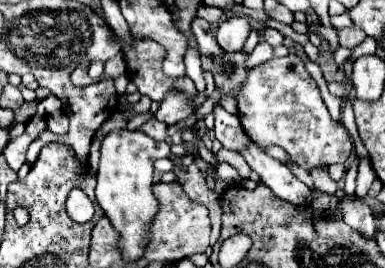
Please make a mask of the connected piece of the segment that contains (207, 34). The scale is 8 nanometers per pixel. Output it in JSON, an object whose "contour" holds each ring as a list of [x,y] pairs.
{"contour":[[[196,17],[196,23],[192,23],[192,33],[196,35],[198,51],[202,57],[202,71],[212,73],[214,85],[220,89],[220,97],[226,95],[238,97],[240,85],[244,85],[244,79],[248,77],[248,67],[246,67],[248,55],[244,51],[236,53],[222,51],[206,19]]]}

